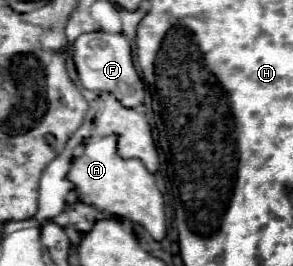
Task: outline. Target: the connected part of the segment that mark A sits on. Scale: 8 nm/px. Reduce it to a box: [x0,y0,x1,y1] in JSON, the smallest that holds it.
[69,135,165,241]

